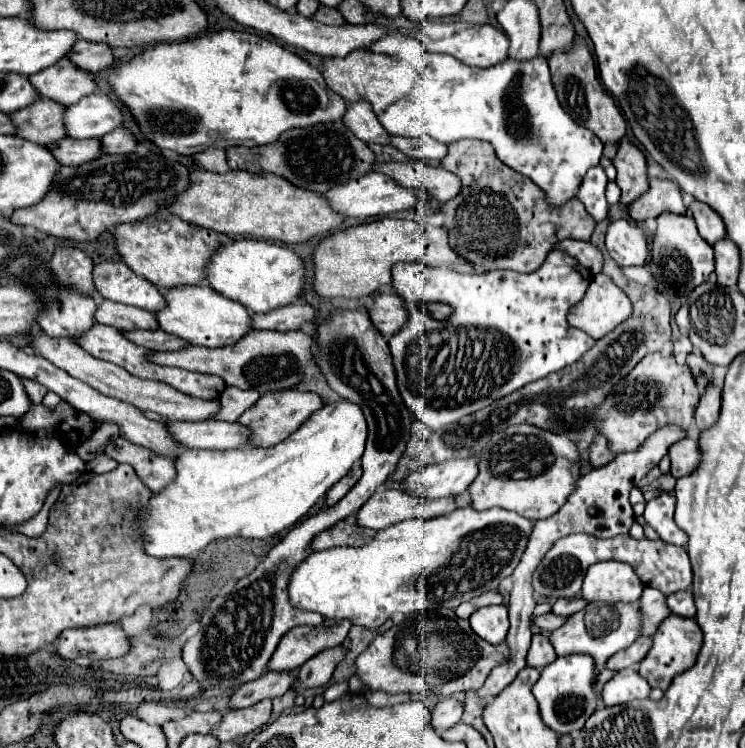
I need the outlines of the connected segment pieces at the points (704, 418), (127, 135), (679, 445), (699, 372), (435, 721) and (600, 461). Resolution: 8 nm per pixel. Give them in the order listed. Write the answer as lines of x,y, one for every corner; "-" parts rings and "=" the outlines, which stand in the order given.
711,386
707,390
695,410
695,424
699,430
711,428
719,420
719,406
721,406
721,390
717,386
=
127,128
113,130
107,134
107,138
101,138
101,144
107,154
131,154
137,148
137,140
=
693,436
675,442
669,448
669,458
671,458
671,474
675,478
683,478
687,474
693,474
701,464
699,442
=
693,352
687,356
687,366
691,368
691,374
695,378
695,384
699,388
699,392
705,392
707,386
713,384
713,370
711,370
711,364
703,358
701,352
=
447,698
443,702
439,702
433,710
433,718
431,718
431,726
437,730
437,732
443,732
451,726
455,726
463,716
463,702
459,700
453,700
453,698
=
599,434
597,438
595,438
595,442
591,444
591,464
595,466
595,468
599,468
599,466
605,466
605,464
609,464
613,458
615,458
615,454
611,452
611,448
609,448
609,442
607,442
607,438
603,436
603,434

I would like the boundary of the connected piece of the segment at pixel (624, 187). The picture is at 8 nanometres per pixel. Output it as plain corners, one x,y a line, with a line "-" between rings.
627,138
619,142
617,154
611,160
617,168
617,186
621,188
621,204
629,206
639,194
647,190
647,164
643,152
631,144

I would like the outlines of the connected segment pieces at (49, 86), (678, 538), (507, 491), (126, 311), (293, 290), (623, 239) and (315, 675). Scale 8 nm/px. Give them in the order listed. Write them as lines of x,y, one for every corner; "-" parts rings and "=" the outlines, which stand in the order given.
63,58
55,66
49,66
47,70
31,76
31,84
39,90
41,96
53,98
65,106
71,106
83,96
97,92
93,76
79,66
73,66
69,58
=
663,492
659,498
647,502
645,508
645,524
651,526
663,542
675,544
675,546
685,546
687,544
687,534
675,524
673,520
675,514
675,498
669,492
=
531,424
509,426
507,430
495,434
479,456
479,476
469,486
471,504
475,510
487,510
491,506
515,510
517,514
523,514
525,518
531,518
535,522
553,516
567,502
579,478
581,478
581,454
575,442
571,442
567,436
553,434
=
111,300
99,302
99,308
95,312
95,320
99,324
107,324
107,326
113,326
123,332
157,330
159,328
159,322
153,312
147,312
143,308
129,306
129,304
111,302
=
237,240
223,244
207,266
209,284
241,302
255,314
271,312
281,306
297,302
305,290
305,266
303,260
287,246
279,246
265,240
=
615,220
609,224
605,246
611,258
627,268
627,266
645,266
649,262
649,246
643,228
631,224
629,220
=
335,646
329,650
319,652
311,660
307,660
297,674
297,682
293,688
317,688
329,682
335,666
345,658
347,648
345,646

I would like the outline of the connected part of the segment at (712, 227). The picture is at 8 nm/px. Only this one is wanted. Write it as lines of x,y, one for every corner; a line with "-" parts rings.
693,202
691,204
691,210
693,210
693,218
697,222
697,228
699,228
699,234
711,244
715,246
715,242
723,240
727,234
725,234
725,222
723,218
711,210
707,204
703,202

